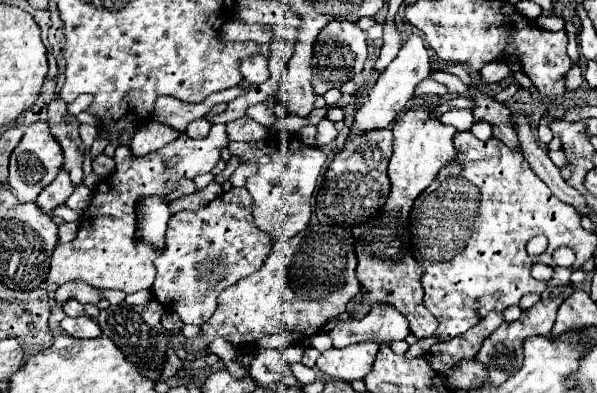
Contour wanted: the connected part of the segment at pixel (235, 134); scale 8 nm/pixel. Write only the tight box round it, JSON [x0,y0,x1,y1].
[228,117,270,141]

